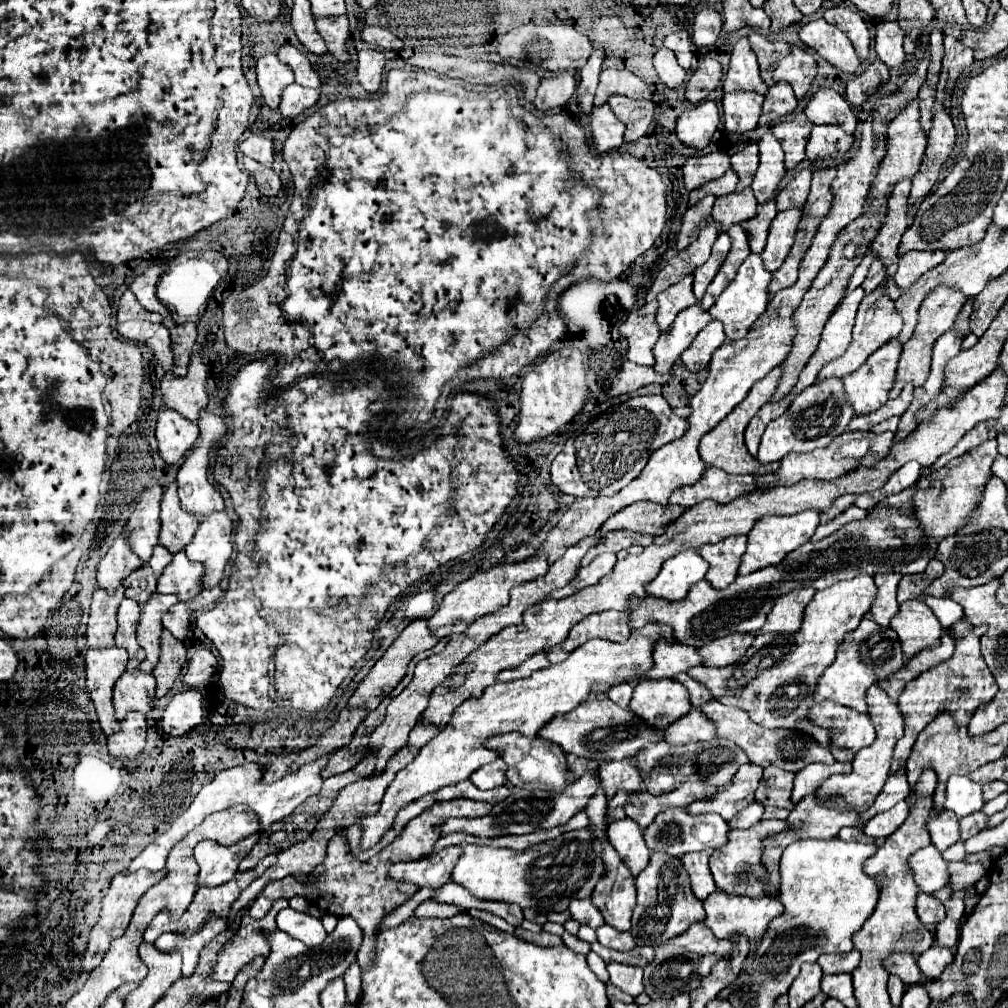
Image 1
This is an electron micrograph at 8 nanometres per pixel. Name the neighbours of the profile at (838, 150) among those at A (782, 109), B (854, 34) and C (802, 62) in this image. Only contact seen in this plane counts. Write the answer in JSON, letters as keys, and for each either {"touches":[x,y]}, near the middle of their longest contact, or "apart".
{"A":"apart","B":"apart","C":"apart"}

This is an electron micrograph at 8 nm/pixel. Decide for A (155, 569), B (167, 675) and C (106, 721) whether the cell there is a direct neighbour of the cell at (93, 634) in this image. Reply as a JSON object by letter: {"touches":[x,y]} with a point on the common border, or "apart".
{"A":{"touches":[124,590]},"B":"apart","C":{"touches":[100,648]}}

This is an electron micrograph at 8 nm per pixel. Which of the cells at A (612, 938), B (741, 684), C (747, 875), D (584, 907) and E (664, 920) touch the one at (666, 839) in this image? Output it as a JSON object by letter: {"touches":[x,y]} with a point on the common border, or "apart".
{"A":"apart","B":"apart","C":{"touches":[726,842]},"D":"apart","E":{"touches":[667,853]}}

